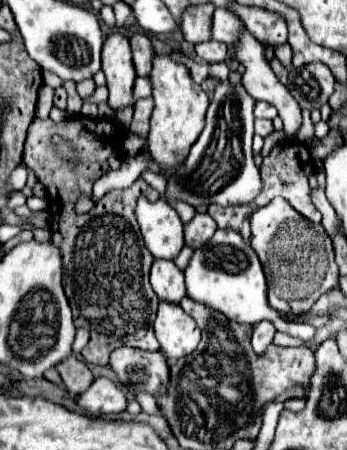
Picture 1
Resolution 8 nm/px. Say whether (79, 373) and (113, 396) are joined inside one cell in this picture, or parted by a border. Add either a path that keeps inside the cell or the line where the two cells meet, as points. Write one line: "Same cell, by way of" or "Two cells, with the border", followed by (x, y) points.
Two cells, with the border (75, 397), (79, 396), (81, 393), (83, 393), (83, 391), (86, 391), (91, 386), (91, 383), (94, 381), (96, 375)

